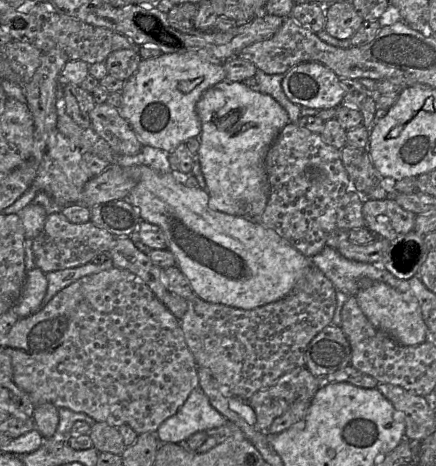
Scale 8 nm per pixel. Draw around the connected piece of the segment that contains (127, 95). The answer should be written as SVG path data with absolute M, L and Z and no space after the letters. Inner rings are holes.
M195 52L162 53L156 58L142 59L133 75L125 81L120 113L130 124L143 146L169 153L188 139L199 137L201 121L196 111L196 104L205 90L225 79L226 74L222 63L211 63Z

